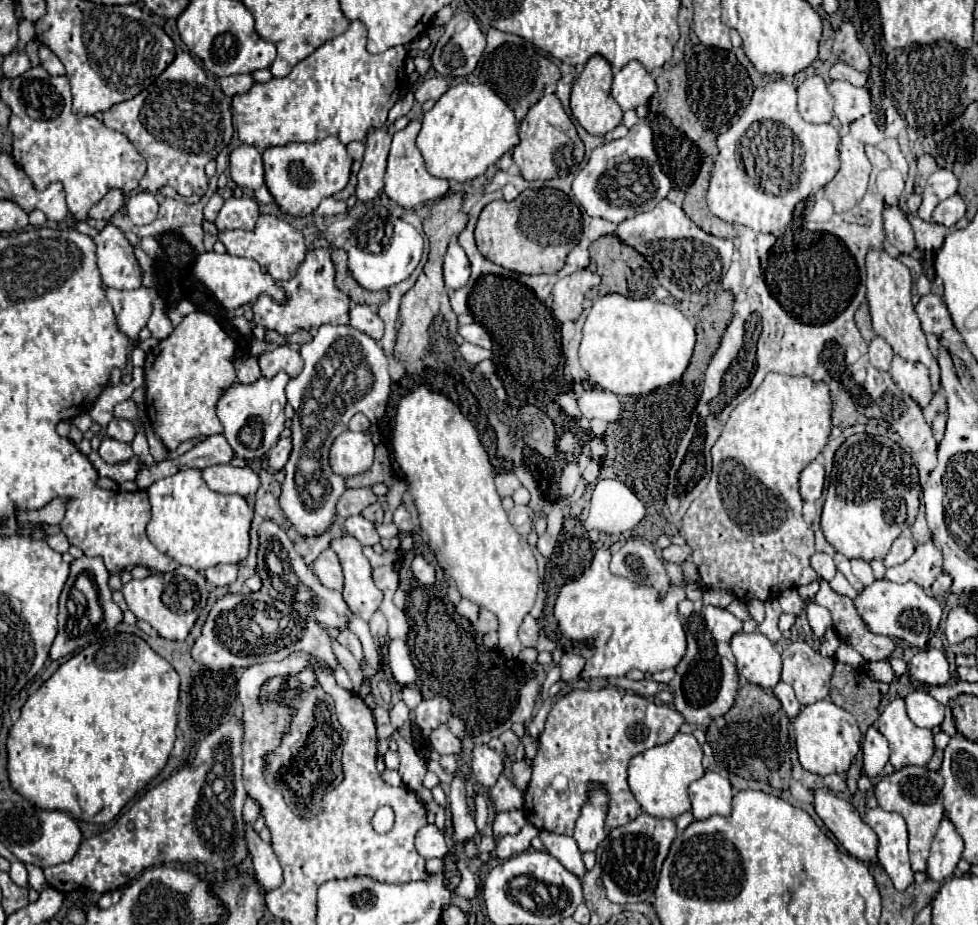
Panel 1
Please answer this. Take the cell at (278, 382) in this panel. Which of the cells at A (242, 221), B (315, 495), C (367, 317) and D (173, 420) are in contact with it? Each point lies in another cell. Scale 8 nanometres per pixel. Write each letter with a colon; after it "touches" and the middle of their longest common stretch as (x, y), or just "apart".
A: apart
B: touches (285, 391)
C: apart
D: touches (218, 403)

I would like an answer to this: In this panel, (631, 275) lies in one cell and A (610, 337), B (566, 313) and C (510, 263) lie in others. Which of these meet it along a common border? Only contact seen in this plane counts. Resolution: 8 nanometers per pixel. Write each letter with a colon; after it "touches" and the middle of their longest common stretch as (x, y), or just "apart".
A: touches (613, 292)
B: touches (597, 275)
C: touches (590, 254)

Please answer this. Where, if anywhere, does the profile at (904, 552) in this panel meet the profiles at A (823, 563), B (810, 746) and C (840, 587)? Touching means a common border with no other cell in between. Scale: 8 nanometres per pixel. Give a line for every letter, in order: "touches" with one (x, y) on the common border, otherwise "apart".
A: apart
B: apart
C: apart

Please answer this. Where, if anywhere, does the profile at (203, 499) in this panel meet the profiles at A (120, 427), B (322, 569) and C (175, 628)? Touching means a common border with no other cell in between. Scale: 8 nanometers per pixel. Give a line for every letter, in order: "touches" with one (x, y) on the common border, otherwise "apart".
A: apart
B: apart
C: touches (191, 567)

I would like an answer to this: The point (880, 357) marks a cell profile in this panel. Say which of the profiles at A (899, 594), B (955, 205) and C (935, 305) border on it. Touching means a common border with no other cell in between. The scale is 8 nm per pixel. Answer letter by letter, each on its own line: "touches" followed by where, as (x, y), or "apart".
A: apart
B: apart
C: apart

